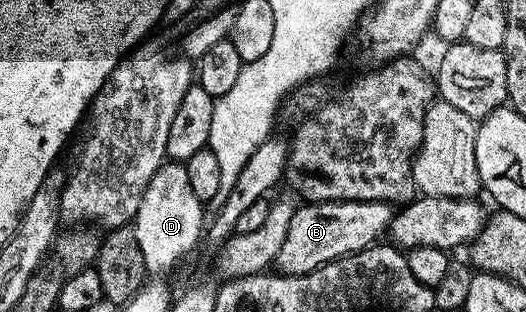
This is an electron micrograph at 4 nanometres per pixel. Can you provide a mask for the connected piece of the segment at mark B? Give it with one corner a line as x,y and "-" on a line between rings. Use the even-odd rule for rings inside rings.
383,201
306,202
298,206
295,217
291,217
291,229
287,229
287,237
279,248
276,270
282,275
311,273
324,263
372,247
380,240
377,239
380,235
388,232
394,214
394,204

